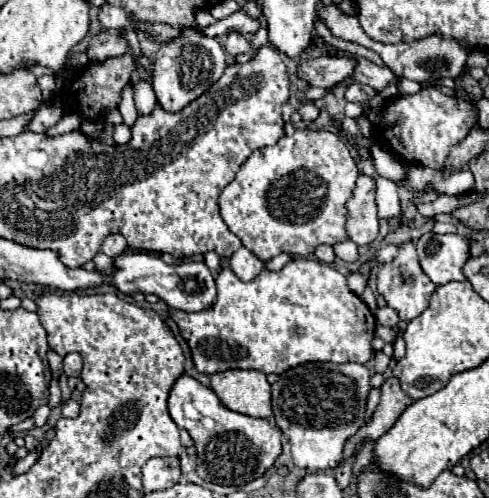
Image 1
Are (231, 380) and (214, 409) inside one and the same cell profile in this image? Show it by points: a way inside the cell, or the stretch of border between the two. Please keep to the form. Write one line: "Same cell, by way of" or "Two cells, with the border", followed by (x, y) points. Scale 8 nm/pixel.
Two cells, with the border (210, 387), (220, 397), (222, 404), (226, 408), (246, 416), (272, 420)

